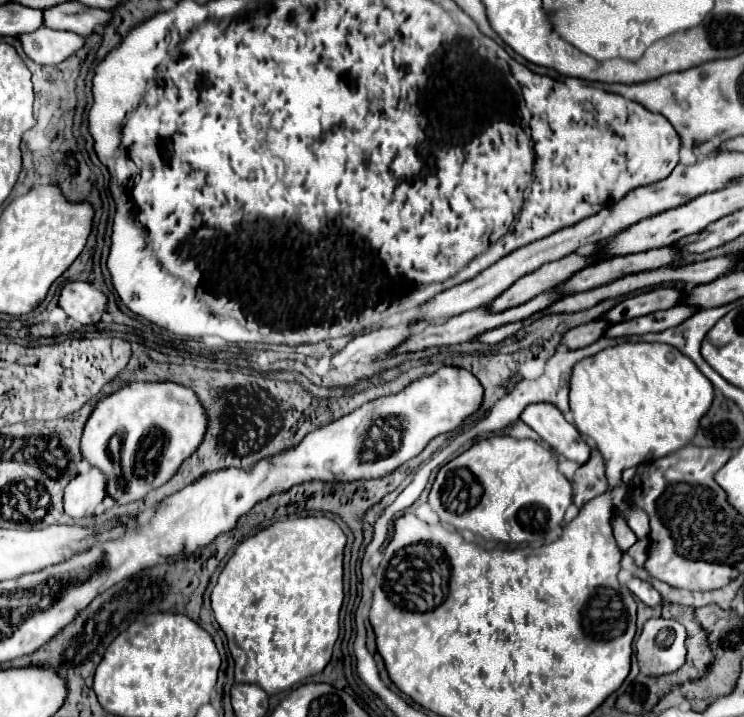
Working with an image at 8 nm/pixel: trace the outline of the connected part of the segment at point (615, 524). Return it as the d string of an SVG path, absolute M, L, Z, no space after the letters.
M622 518L612 520L612 530L614 530L614 538L616 538L620 550L626 552L636 542L636 534L628 528L628 524Z

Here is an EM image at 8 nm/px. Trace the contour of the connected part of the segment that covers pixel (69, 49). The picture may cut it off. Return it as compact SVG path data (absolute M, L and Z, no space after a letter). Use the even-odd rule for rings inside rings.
M40 26L34 32L18 36L18 40L22 42L22 48L28 58L32 58L38 64L50 64L50 66L60 64L84 44L84 38L74 32L50 30L46 26Z

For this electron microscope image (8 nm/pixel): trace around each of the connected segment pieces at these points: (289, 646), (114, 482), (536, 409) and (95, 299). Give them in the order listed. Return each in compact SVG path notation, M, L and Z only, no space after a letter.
M324 516L274 522L236 546L212 590L212 610L228 640L236 664L236 682L258 684L264 692L278 694L326 668L338 638L338 614L344 600L344 546L346 536L340 526Z
M138 382L122 386L118 392L100 400L86 422L82 434L82 456L94 468L90 468L90 472L86 474L78 474L66 486L64 512L70 518L92 516L96 506L104 500L106 492L114 498L118 506L142 500L150 490L166 484L170 476L174 476L180 464L192 454L192 448L198 448L198 444L204 438L204 432L206 432L206 416L202 412L202 406L198 404L198 398L194 398L194 392L190 392L188 388L180 388L174 382L156 382L156 384Z
M530 404L522 412L520 420L536 430L544 442L548 442L568 460L574 460L578 464L584 464L588 460L588 444L582 442L576 426L566 422L564 414L552 404Z
M70 282L62 288L58 304L68 318L80 324L96 324L104 314L106 296L88 282Z

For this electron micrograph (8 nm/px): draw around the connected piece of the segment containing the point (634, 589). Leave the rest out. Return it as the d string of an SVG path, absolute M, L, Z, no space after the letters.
M632 576L630 580L628 580L628 590L632 592L632 594L636 594L646 606L658 606L660 604L660 594L658 594L658 590L654 590L648 582L644 582L644 580L640 580L640 578L636 578L636 576Z

